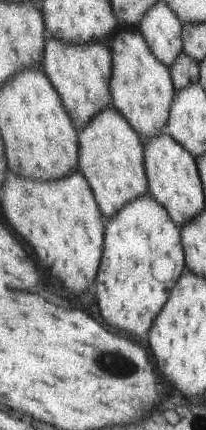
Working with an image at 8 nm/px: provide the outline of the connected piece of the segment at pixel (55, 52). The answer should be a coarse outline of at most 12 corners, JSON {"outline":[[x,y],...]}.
{"outline":[[47,36],[42,69],[79,132],[113,107],[110,44]]}

